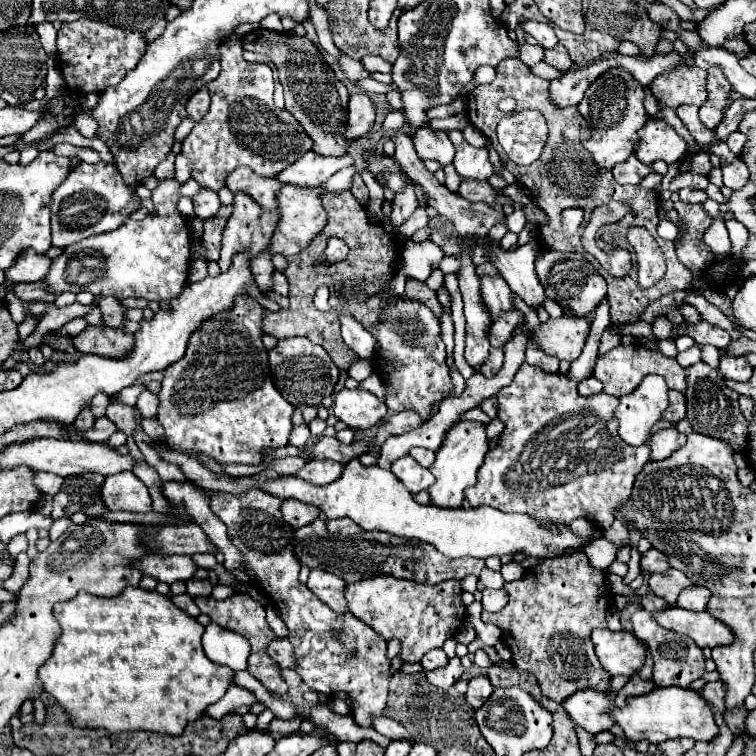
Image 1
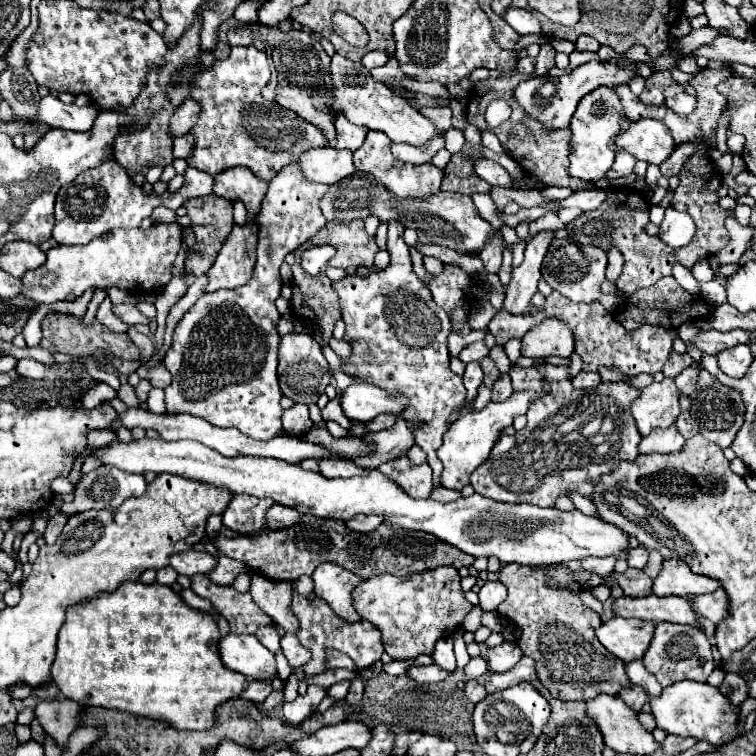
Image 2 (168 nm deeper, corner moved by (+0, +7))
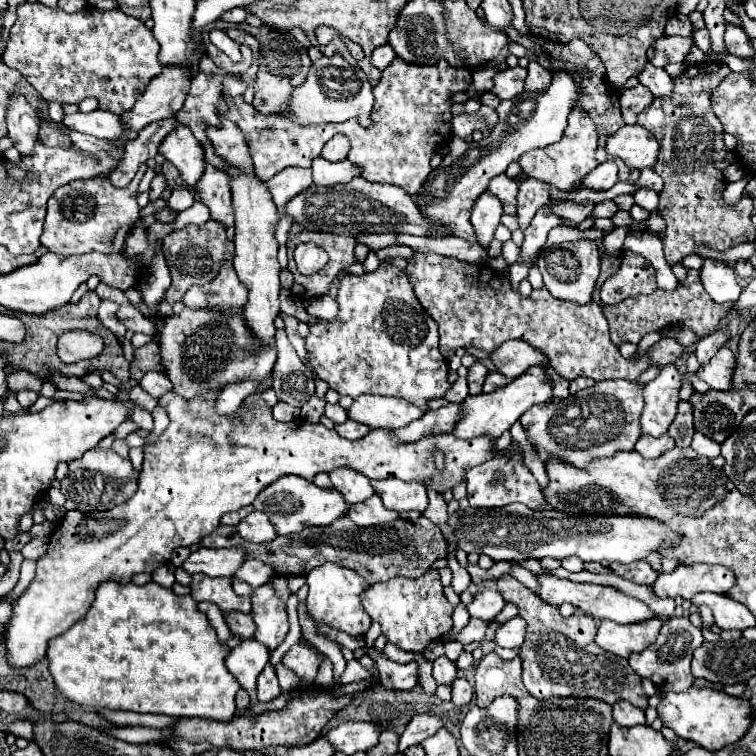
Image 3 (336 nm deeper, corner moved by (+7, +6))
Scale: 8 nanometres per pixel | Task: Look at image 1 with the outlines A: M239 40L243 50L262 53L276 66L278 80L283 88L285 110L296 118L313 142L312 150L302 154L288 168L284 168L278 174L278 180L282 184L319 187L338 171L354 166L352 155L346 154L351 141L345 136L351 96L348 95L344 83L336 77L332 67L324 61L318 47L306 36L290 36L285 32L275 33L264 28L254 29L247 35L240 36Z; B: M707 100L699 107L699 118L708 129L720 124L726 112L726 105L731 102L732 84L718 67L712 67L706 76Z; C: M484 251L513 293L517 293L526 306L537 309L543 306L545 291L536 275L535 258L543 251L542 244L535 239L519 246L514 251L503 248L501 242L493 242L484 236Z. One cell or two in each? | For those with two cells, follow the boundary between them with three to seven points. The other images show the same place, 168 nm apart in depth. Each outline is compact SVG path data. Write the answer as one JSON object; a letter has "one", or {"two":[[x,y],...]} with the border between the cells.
{"A":{"two":[[311,151],[313,150],[317,154],[332,156],[345,154]]},"B":"one","C":"one"}

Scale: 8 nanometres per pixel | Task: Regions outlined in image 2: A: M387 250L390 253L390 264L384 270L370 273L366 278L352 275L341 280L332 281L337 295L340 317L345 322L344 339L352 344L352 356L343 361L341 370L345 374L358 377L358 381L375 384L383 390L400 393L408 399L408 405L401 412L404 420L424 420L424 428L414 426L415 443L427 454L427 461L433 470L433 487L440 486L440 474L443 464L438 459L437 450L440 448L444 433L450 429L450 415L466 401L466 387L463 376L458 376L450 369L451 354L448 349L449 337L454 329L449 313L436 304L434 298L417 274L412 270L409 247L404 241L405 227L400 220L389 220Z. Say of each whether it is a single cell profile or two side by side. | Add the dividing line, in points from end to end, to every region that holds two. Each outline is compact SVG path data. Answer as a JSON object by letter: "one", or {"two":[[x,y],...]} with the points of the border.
{"A":"one"}

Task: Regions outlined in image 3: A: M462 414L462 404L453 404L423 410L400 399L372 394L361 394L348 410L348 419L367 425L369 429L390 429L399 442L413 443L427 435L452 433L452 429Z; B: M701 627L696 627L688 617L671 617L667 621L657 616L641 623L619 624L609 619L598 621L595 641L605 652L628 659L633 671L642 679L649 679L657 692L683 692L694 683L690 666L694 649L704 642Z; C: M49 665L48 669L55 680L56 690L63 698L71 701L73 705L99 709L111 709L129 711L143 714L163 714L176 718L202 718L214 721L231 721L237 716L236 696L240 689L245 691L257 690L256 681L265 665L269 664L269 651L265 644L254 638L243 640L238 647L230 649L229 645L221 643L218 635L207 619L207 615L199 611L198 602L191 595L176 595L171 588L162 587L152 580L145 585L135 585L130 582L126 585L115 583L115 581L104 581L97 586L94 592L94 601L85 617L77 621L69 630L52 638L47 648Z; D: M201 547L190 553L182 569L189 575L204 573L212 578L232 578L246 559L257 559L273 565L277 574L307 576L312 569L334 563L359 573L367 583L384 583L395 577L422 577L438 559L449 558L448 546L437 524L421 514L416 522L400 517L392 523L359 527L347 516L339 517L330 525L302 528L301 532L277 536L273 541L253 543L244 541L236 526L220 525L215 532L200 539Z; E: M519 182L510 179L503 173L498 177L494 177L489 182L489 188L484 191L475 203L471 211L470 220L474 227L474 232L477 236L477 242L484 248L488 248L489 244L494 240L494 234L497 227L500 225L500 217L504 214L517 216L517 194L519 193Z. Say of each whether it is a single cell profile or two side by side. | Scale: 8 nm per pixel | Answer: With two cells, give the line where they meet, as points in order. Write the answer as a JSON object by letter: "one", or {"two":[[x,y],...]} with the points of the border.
{"A":{"two":[[426,410],[421,416],[392,430]]},"B":{"two":[[664,621],[660,626],[656,639],[642,651],[632,653],[628,658]]},"C":{"two":[[230,649],[224,659],[224,665],[241,688]]},"D":{"two":[[201,547],[232,547],[240,545],[245,550],[246,558]]},"E":{"two":[[488,189],[498,199],[504,213]]}}

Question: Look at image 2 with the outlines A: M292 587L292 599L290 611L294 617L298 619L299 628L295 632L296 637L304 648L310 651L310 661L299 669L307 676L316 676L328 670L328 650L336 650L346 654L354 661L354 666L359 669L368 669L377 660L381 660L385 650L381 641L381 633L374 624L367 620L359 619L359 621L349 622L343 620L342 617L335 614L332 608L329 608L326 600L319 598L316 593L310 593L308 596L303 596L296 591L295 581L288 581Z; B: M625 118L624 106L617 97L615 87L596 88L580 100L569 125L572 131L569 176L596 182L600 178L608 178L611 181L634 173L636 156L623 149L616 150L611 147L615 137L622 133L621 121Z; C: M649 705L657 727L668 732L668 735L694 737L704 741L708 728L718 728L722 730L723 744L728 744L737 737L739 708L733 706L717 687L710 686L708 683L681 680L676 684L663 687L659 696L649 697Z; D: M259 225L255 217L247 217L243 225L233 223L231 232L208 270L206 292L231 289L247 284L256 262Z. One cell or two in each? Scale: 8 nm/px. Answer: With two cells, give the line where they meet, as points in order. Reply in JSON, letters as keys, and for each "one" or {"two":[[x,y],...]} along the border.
{"A":"one","B":{"two":[[617,150],[613,162],[605,173],[605,177]]},"C":"one","D":"one"}

